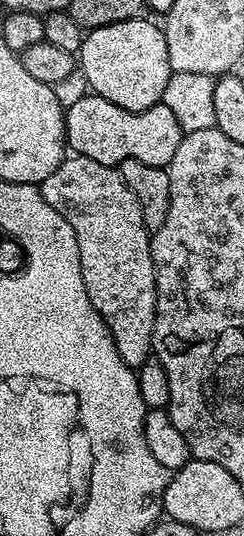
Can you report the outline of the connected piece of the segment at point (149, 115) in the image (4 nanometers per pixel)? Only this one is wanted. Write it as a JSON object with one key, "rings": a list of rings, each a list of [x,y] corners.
{"rings":[[[97,95],[76,99],[76,103],[65,106],[66,144],[75,154],[96,159],[96,163],[117,167],[124,159],[140,159],[140,163],[169,166],[176,147],[180,147],[183,131],[176,123],[176,115],[161,103],[144,111],[124,111],[116,103]]]}

